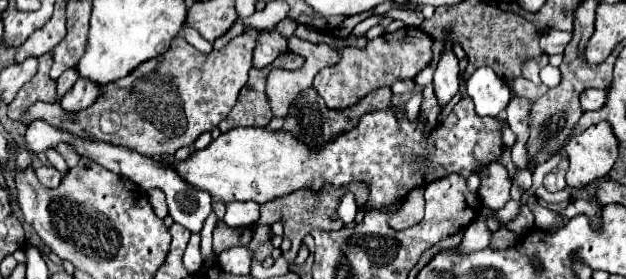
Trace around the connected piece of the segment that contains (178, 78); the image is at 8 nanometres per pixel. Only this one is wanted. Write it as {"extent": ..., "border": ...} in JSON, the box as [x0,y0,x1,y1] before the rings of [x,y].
{"extent":[21,29,261,159],"border":[[[247,29],[243,35],[231,39],[221,51],[211,51],[209,55],[197,51],[181,35],[177,35],[175,41],[171,41],[171,47],[167,49],[167,53],[163,53],[159,59],[153,57],[151,61],[145,61],[143,65],[135,67],[127,77],[105,85],[103,93],[97,97],[97,101],[91,107],[77,113],[67,113],[61,109],[59,103],[39,101],[31,105],[31,109],[21,117],[21,121],[31,123],[33,119],[45,119],[47,123],[67,129],[69,133],[75,133],[79,137],[93,139],[93,141],[107,141],[113,145],[129,147],[137,153],[145,153],[147,157],[165,159],[173,155],[179,147],[191,145],[201,133],[215,129],[229,115],[241,87],[247,83],[253,49],[259,35],[261,35],[259,29]]]}

